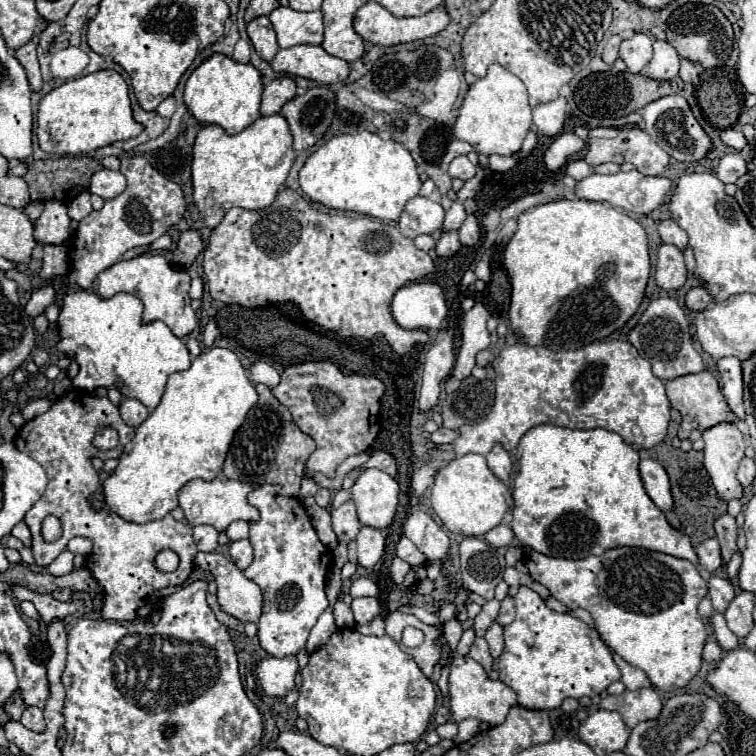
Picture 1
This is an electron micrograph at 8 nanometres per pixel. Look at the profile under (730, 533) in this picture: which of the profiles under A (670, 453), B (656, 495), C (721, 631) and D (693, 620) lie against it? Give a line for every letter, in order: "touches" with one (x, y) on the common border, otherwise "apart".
A: touches (714, 522)
B: apart
C: apart
D: apart

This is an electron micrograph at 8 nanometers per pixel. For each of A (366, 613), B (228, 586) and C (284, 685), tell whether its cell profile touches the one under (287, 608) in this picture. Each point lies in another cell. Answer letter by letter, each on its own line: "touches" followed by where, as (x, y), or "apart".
A: apart
B: touches (260, 591)
C: touches (280, 657)

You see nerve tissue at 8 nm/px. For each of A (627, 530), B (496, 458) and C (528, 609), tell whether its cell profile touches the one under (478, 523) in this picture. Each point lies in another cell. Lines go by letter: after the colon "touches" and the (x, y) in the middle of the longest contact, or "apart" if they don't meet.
A: touches (512, 531)
B: touches (493, 473)
C: apart

